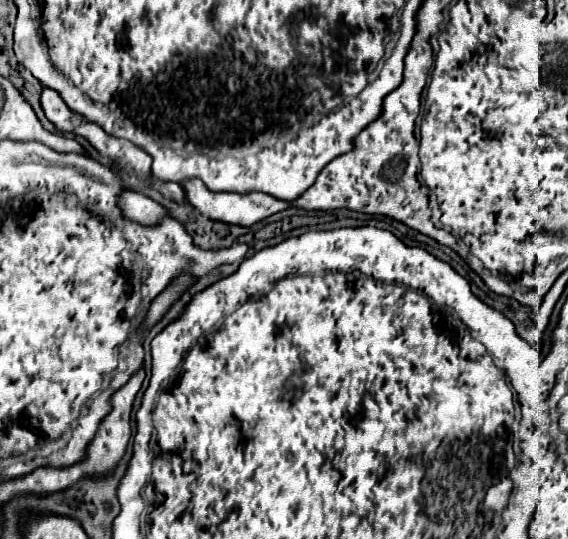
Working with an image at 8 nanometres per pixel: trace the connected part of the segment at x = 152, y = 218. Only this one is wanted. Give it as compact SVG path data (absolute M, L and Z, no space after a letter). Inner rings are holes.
M124 190L118 196L118 206L120 206L124 218L138 222L142 226L156 226L168 214L168 210L162 204L154 202L152 198L144 196L144 194L132 192L132 190Z

